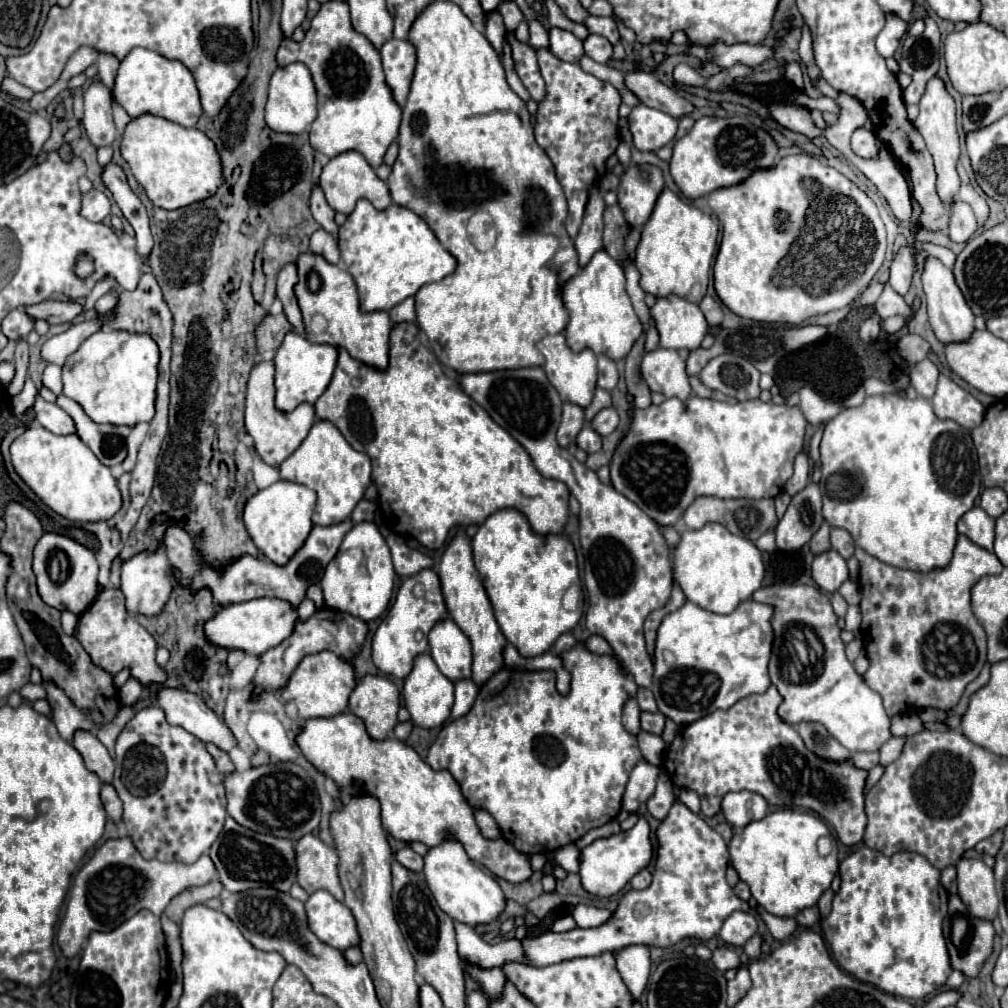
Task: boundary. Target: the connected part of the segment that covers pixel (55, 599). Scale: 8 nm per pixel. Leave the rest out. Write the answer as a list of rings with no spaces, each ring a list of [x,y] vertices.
[[[46,532],[36,548],[34,548],[34,564],[32,570],[36,574],[38,594],[44,604],[62,610],[68,610],[80,616],[98,594],[98,562],[94,554],[68,536],[60,536],[54,532]]]

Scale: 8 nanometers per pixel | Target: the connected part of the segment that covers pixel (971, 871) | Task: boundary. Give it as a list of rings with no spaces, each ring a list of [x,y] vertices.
[[[968,858],[958,862],[958,896],[970,908],[972,916],[994,920],[998,914],[998,898],[994,872],[982,860]]]

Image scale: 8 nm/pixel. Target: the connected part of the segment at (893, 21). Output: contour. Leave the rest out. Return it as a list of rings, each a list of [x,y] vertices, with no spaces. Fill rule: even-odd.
[[[894,14],[886,16],[886,26],[876,38],[876,48],[878,48],[880,56],[884,56],[884,58],[894,56],[894,52],[900,46],[900,40],[902,40],[906,28],[908,28],[908,24],[902,22],[898,16],[894,16]]]

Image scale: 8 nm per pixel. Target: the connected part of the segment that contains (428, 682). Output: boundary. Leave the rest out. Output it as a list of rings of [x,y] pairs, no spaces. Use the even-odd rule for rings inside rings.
[[[430,654],[416,656],[414,668],[404,680],[404,704],[412,716],[412,722],[422,728],[438,728],[450,718],[454,704],[454,682],[446,680],[446,676],[438,672],[438,666],[434,664],[434,660],[430,660]]]

